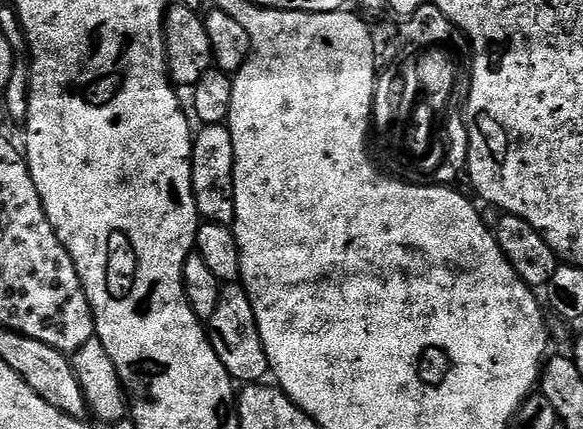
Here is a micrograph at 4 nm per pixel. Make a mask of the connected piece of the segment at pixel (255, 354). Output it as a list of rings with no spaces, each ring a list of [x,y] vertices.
[[[240,284],[222,285],[219,308],[215,308],[215,316],[207,319],[207,333],[219,360],[223,360],[227,372],[238,383],[257,384],[264,379],[261,378],[264,374],[270,373],[267,352],[259,336],[253,305],[244,286]]]

